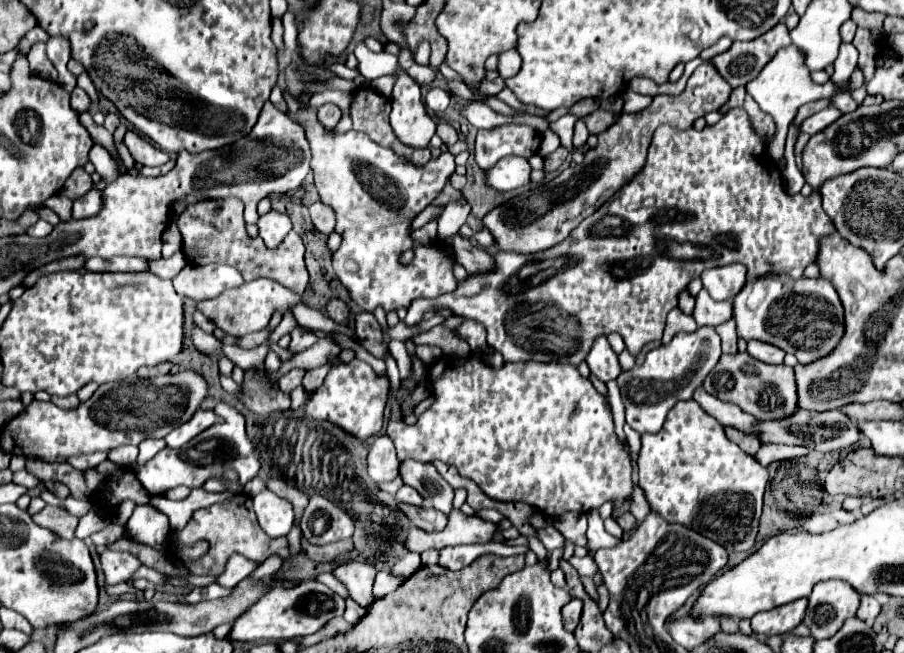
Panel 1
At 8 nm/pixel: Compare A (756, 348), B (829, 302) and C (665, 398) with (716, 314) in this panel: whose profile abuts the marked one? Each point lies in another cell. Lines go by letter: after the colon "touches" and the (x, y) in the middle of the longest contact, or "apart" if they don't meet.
A: apart
B: touches (732, 309)
C: touches (706, 326)

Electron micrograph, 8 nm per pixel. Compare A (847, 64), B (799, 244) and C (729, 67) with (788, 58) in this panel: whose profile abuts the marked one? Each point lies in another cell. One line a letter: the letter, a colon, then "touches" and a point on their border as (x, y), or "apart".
A: touches (834, 85)
B: touches (770, 156)
C: touches (766, 63)

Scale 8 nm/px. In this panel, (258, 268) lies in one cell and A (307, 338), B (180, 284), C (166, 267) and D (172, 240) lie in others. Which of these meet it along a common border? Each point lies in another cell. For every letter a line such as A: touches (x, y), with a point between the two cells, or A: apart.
A: apart
B: touches (219, 264)
C: touches (184, 256)
D: touches (179, 232)

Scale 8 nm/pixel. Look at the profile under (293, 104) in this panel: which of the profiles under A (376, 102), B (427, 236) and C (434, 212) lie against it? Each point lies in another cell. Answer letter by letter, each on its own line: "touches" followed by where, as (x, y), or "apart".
A: touches (389, 148)
B: touches (419, 241)
C: touches (418, 214)

